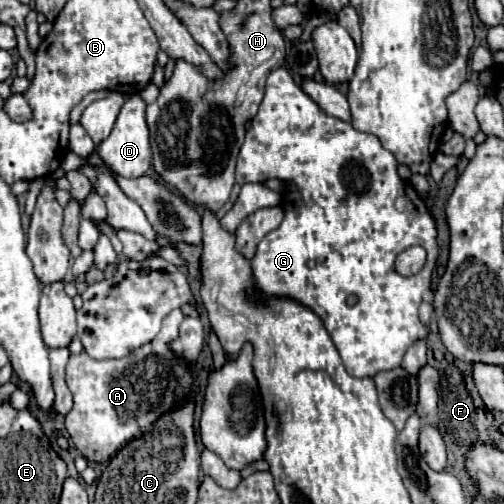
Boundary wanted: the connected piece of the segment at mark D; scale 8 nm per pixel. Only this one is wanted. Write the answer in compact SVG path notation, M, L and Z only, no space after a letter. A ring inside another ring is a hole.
M138 95L128 99L118 113L112 133L108 135L108 139L104 139L96 147L98 155L104 159L108 169L116 175L140 177L148 171L148 167L152 163L152 149L150 149L150 137L148 137L148 127L146 127L146 119L144 119L144 109L146 109L146 103Z

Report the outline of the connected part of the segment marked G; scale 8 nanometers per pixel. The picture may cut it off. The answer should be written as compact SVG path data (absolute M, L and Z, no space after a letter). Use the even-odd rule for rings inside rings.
M280 67L268 75L264 99L246 133L236 165L238 185L264 183L274 177L286 181L290 189L282 197L286 211L284 221L258 243L252 259L258 287L266 295L290 297L312 309L322 319L350 375L372 377L378 371L398 367L404 351L428 333L418 319L418 307L430 289L438 245L434 219L418 193L398 177L394 155L386 151L374 135L356 131L348 121L328 117L318 103L300 89L290 73ZM412 245L424 247L428 261L414 277L400 277L394 271L394 259ZM350 293L358 295L354 307L346 305Z

